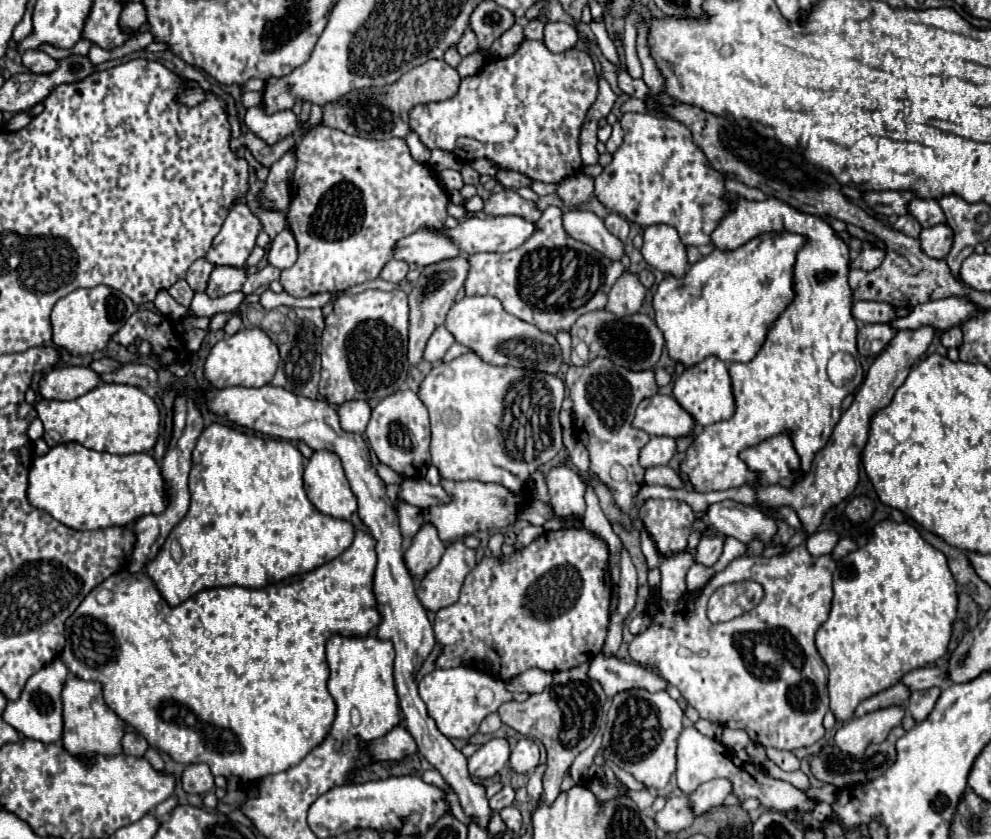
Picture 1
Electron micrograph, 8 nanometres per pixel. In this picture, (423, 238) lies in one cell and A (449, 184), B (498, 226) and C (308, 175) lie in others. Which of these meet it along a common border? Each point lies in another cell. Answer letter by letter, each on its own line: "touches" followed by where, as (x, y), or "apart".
A: apart
B: touches (452, 240)
C: touches (412, 233)

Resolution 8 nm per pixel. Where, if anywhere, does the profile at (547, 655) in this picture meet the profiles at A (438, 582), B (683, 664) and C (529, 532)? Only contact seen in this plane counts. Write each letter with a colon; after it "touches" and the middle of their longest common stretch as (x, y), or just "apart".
A: touches (460, 590)
B: apart
C: touches (530, 543)

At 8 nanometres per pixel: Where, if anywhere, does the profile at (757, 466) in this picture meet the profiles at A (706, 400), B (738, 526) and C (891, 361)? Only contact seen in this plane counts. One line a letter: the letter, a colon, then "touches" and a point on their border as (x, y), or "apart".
A: apart
B: apart
C: touches (782, 485)

